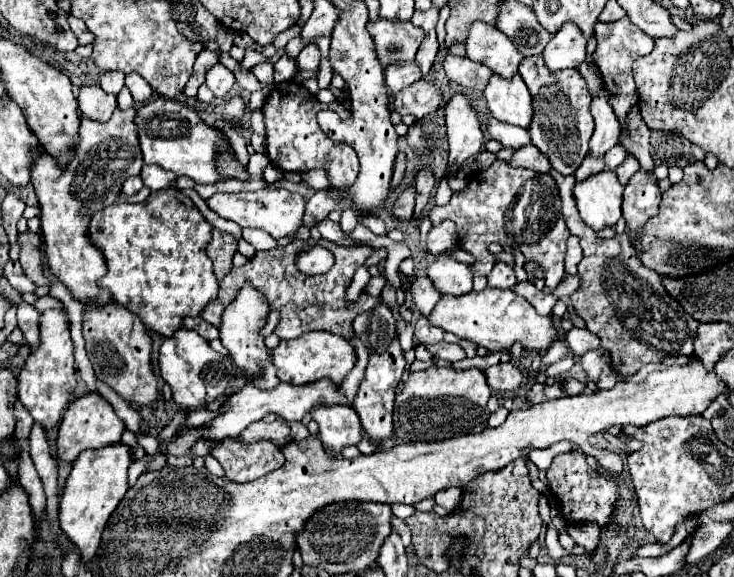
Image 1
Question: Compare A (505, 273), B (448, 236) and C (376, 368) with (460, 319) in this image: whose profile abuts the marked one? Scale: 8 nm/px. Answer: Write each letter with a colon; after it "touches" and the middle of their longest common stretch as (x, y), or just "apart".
A: touches (499, 288)
B: apart
C: apart

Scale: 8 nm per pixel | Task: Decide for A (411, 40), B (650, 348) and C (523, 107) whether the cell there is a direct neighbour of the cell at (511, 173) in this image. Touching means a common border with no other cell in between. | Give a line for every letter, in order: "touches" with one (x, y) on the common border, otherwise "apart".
A: apart
B: touches (561, 202)
C: apart

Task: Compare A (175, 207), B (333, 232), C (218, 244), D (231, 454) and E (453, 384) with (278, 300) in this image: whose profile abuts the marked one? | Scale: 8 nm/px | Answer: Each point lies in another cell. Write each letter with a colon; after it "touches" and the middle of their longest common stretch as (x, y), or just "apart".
A: touches (213, 298)
B: touches (338, 243)
C: touches (225, 274)
D: apart
E: apart

